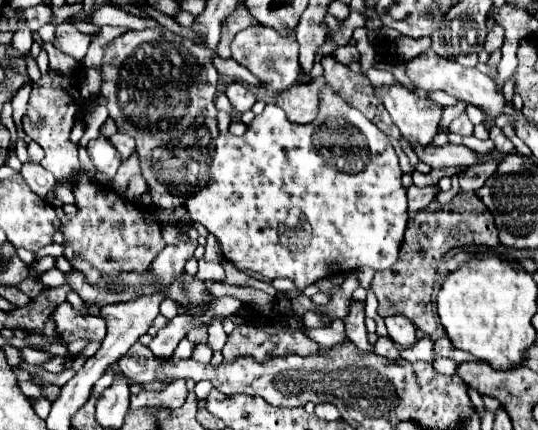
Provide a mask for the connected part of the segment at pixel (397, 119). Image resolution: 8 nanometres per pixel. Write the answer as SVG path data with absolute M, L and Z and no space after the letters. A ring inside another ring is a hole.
M401 84L375 88L383 106L393 118L393 124L401 130L401 136L411 144L431 144L439 130L441 106L429 98L421 100Z

